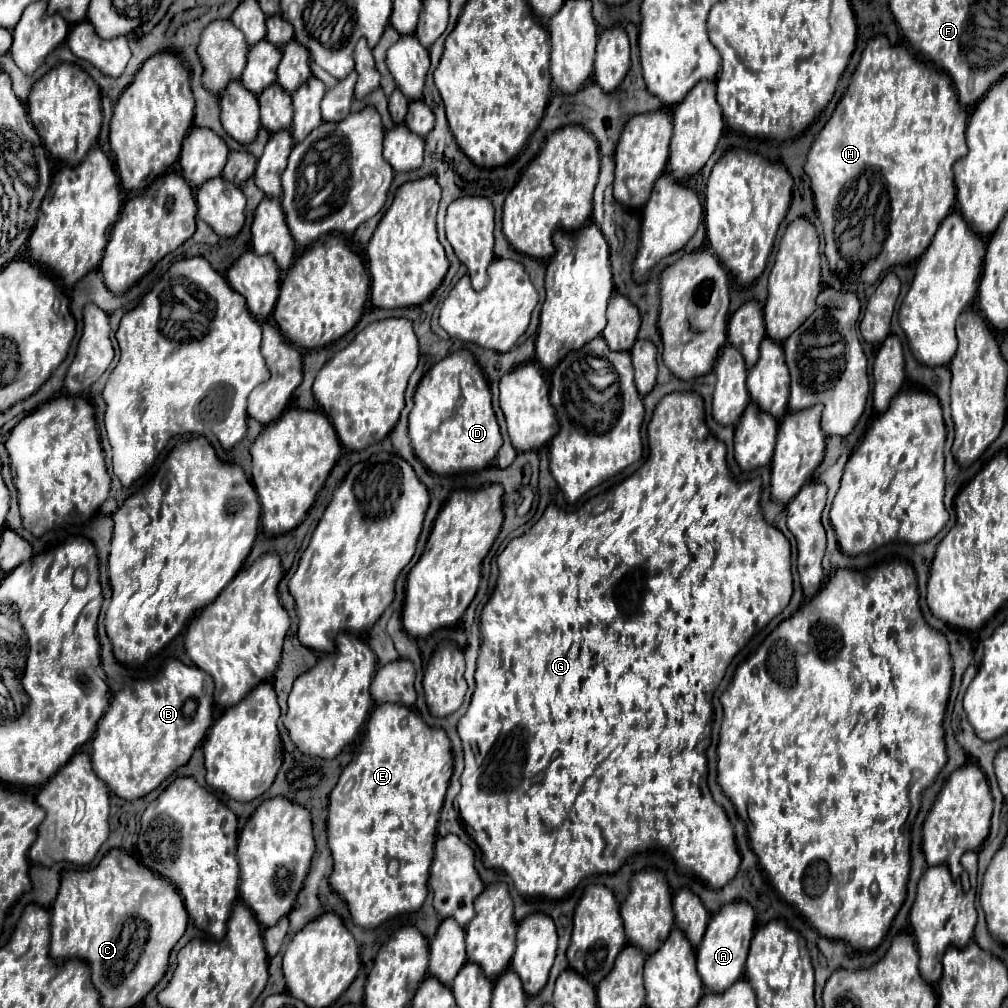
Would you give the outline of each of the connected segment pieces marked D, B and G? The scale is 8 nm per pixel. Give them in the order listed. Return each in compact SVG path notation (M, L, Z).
M458 350L446 356L424 374L414 394L414 408L408 416L408 434L416 456L428 470L436 474L476 472L492 464L498 448L502 446L500 426L492 408L492 392L488 388L488 380L484 380L480 366L476 364L474 356L468 350Z
M170 658L170 660L166 662L166 666L158 672L158 676L148 678L148 680L136 680L136 682L124 686L124 688L112 698L108 710L106 710L104 716L100 718L100 734L98 734L98 726L96 726L96 736L94 736L94 740L92 740L92 768L94 768L96 776L100 776L100 780L104 780L104 784L108 784L108 790L110 790L112 794L116 794L116 796L120 796L120 798L124 798L124 800L142 798L142 796L150 794L152 790L156 790L156 788L162 784L162 780L164 780L166 776L170 776L176 768L184 766L184 764L190 760L194 748L204 740L204 736L206 736L210 724L212 724L212 676L208 676L208 672L200 672L200 668L196 668L196 666L186 666L184 662L180 662L180 660L176 660L176 658Z
M672 392L668 394L664 400L658 402L652 422L648 424L648 460L646 464L634 472L632 476L628 476L624 482L620 482L618 486L594 496L588 502L588 510L580 510L580 512L564 512L560 508L556 508L554 504L548 504L548 508L544 510L542 518L530 528L530 532L526 532L520 538L510 540L510 544L504 548L504 552L498 556L498 586L492 594L492 598L488 600L488 604L482 610L480 616L480 656L478 656L478 668L476 668L476 690L472 694L472 702L468 712L464 714L464 718L460 718L458 722L458 734L462 738L462 748L464 748L464 760L466 760L466 768L462 772L462 790L454 800L454 806L460 814L460 820L464 820L464 824L470 828L472 838L476 840L476 844L480 846L482 854L484 854L484 864L488 868L496 868L506 872L512 882L514 888L520 896L528 898L528 896L542 896L548 900L560 900L566 894L570 894L578 882L590 874L610 874L616 872L628 856L636 854L636 852L644 852L648 848L654 846L662 846L662 848L670 848L672 858L676 860L676 868L680 872L692 872L698 874L702 880L706 880L712 888L722 888L726 882L730 882L736 872L738 872L738 864L740 864L740 854L736 850L736 838L734 838L734 828L724 812L722 806L718 806L710 794L708 788L708 766L706 766L706 750L710 746L710 730L712 730L712 696L714 690L718 688L728 664L732 662L732 658L736 656L736 652L756 634L760 632L774 616L778 616L790 602L792 598L792 572L790 572L790 542L786 540L786 536L772 526L770 522L766 522L762 508L760 508L760 482L756 480L756 488L748 482L736 482L726 466L726 446L716 438L710 436L710 430L704 422L704 402L700 398L700 394L696 392Z

